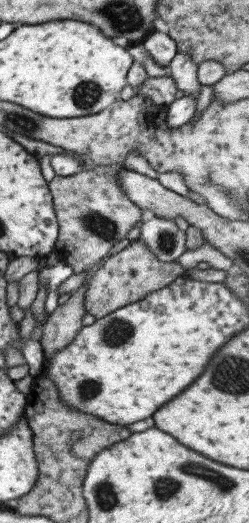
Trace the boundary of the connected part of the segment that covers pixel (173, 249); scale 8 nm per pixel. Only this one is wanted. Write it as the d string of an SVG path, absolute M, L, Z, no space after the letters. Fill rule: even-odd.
M153 216L141 225L137 239L142 240L161 262L177 261L187 250L186 232L181 231L171 218Z

